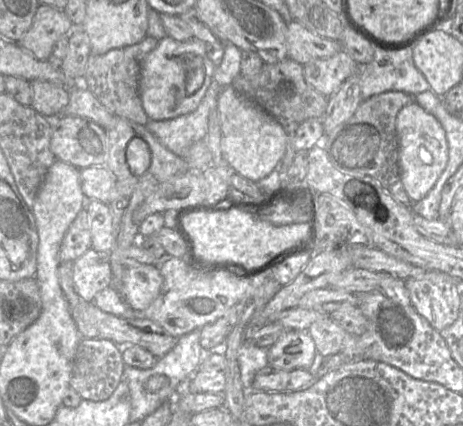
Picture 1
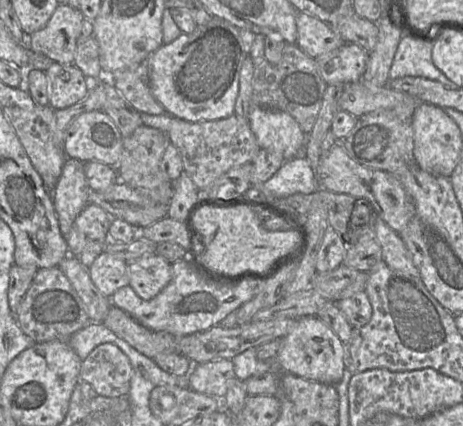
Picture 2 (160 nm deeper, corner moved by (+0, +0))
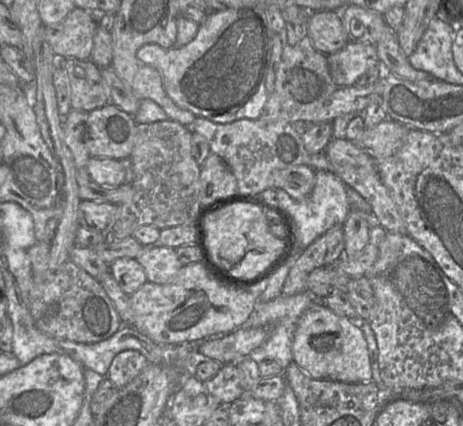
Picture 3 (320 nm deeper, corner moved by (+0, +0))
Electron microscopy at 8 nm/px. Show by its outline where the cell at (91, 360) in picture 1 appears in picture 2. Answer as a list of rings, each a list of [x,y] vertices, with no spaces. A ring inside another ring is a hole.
[[[97,346],[81,362],[80,380],[90,384],[98,396],[128,396],[133,368],[129,358],[117,346]]]

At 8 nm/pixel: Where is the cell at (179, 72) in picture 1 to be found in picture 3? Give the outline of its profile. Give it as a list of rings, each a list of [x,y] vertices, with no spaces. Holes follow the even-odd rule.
[[[276,5],[212,11],[200,25],[195,38],[183,47],[164,49],[157,44],[143,45],[137,58],[155,68],[163,79],[169,98],[181,109],[214,123],[231,123],[243,119],[259,119],[274,90],[278,68],[286,42],[286,21]]]

